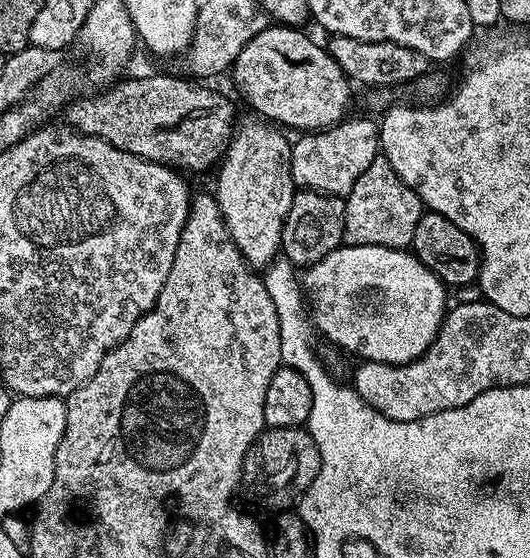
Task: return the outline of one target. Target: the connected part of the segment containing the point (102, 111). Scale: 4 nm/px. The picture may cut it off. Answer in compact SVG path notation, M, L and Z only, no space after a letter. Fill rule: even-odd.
M142 75L139 79L125 79L97 93L90 93L94 95L75 98L67 103L64 108L64 116L70 122L67 124L80 135L95 135L116 149L124 149L154 163L165 163L167 167L181 169L183 172L206 171L214 162L213 167L223 158L236 127L236 120L233 105L220 92L210 87L197 87L189 83L194 82L189 78L177 79L174 75Z

